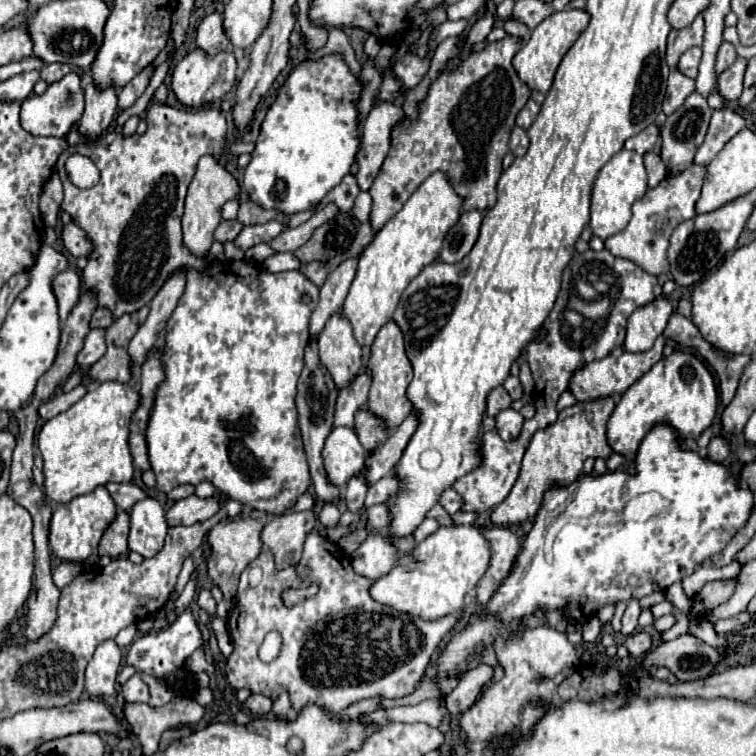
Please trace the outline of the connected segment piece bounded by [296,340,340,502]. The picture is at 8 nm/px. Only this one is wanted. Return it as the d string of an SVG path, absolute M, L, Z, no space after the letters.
M310 340L310 344L306 348L306 356L304 356L304 370L302 370L300 380L298 380L296 406L298 406L298 428L300 428L300 434L302 434L302 442L304 442L304 450L306 450L308 466L310 466L312 484L314 484L314 490L316 490L318 500L322 500L322 502L334 502L334 500L340 498L340 486L336 486L336 484L332 484L328 480L326 470L324 470L324 464L322 464L322 456L320 456L322 446L324 446L324 440L326 440L328 432L332 430L336 396L338 396L338 388L336 388L330 372L320 364L316 340Z

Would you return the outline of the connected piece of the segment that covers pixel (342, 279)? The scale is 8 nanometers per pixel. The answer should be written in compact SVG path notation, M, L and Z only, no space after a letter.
M346 260L342 262L330 276L328 280L324 282L324 286L320 288L320 302L312 314L312 320L310 320L310 334L312 338L316 338L320 334L320 330L324 328L324 322L336 312L342 308L344 304L344 298L350 290L350 284L356 276L356 266L358 266L358 260Z

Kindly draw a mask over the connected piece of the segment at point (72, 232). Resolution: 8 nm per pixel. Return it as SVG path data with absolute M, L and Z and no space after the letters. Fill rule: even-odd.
M70 222L70 224L64 226L62 240L64 240L64 246L70 250L70 254L76 256L76 258L88 256L94 250L94 244L88 238L88 234L80 226L76 226L74 222Z

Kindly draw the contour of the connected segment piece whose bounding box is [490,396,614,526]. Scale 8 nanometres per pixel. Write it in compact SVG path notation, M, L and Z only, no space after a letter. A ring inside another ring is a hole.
M612 396L588 400L584 404L576 402L574 406L564 408L554 424L538 430L524 452L520 476L514 488L510 490L508 498L492 510L490 516L492 524L510 526L510 524L522 524L526 520L532 520L540 508L540 500L546 488L550 488L552 484L570 484L572 480L576 480L588 456L608 458L612 454L612 448L606 440L606 424L612 410L614 410Z

